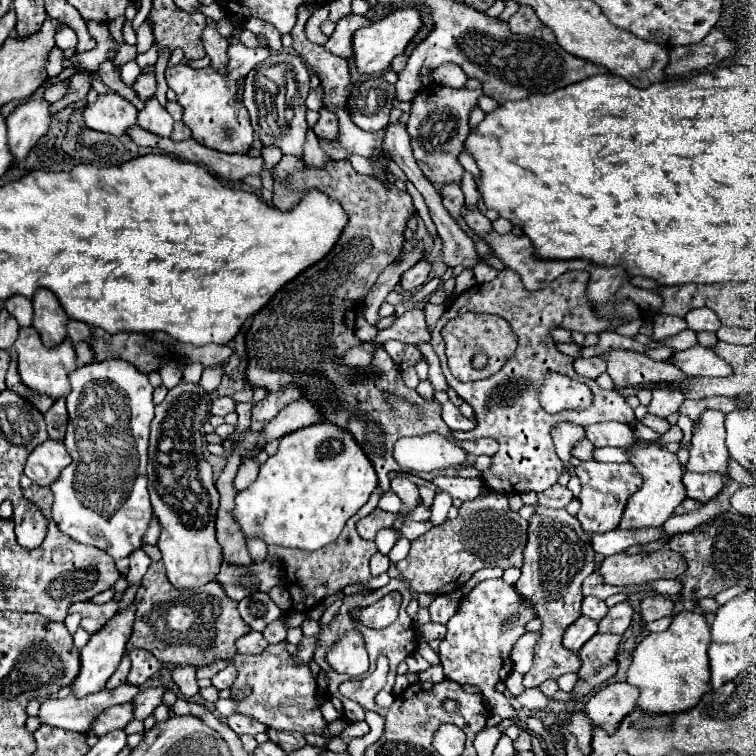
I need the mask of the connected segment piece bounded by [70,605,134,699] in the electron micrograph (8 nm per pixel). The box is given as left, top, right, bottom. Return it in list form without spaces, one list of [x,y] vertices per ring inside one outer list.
[[[134,605],[130,609],[126,609],[124,613],[116,613],[114,619],[110,619],[98,633],[94,633],[88,641],[88,645],[80,651],[80,671],[76,675],[76,679],[72,681],[70,689],[72,695],[82,699],[84,695],[92,695],[96,691],[102,691],[106,681],[112,677],[112,673],[116,671],[122,655],[124,655],[124,645],[132,633],[132,621],[134,621]]]

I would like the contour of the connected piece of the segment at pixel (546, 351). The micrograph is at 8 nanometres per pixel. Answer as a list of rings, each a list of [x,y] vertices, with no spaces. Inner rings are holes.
[[[502,269],[494,281],[476,285],[460,293],[442,315],[450,321],[452,317],[462,315],[466,311],[496,313],[512,325],[512,331],[518,337],[516,355],[508,359],[508,363],[498,373],[490,375],[484,381],[474,381],[474,383],[458,381],[458,391],[456,391],[466,403],[472,405],[476,413],[476,427],[468,433],[456,433],[458,439],[492,437],[500,445],[498,453],[492,457],[492,467],[484,471],[486,487],[490,487],[496,493],[500,491],[540,493],[558,483],[558,477],[564,473],[564,465],[562,465],[562,459],[556,455],[554,441],[550,437],[550,427],[554,427],[556,423],[576,421],[576,425],[586,427],[590,423],[600,423],[600,421],[622,421],[622,423],[634,421],[634,409],[628,405],[628,401],[622,395],[618,395],[616,391],[604,391],[598,387],[594,379],[576,375],[572,367],[572,359],[558,351],[550,333],[556,327],[564,327],[570,331],[580,331],[580,333],[600,333],[608,329],[608,321],[598,319],[594,309],[588,305],[588,299],[586,299],[588,279],[590,275],[586,271],[570,271],[554,279],[542,291],[530,293],[522,287],[520,277],[512,269]],[[548,373],[576,377],[576,381],[586,383],[594,393],[594,405],[584,411],[576,411],[576,415],[572,413],[568,417],[548,415],[542,409],[538,399],[538,391]]]

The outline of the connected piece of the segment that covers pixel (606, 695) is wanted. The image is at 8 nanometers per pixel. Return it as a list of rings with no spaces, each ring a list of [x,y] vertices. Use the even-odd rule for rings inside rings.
[[[610,683],[586,701],[584,711],[594,725],[604,727],[608,733],[612,733],[618,727],[620,719],[634,709],[636,699],[638,691],[630,683]]]

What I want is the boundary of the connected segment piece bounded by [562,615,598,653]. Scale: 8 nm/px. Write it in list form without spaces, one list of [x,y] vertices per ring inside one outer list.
[[[582,615],[580,619],[576,619],[576,621],[566,629],[564,639],[562,639],[562,645],[564,645],[566,649],[578,653],[580,647],[582,647],[592,635],[596,635],[596,631],[598,631],[598,623]]]

